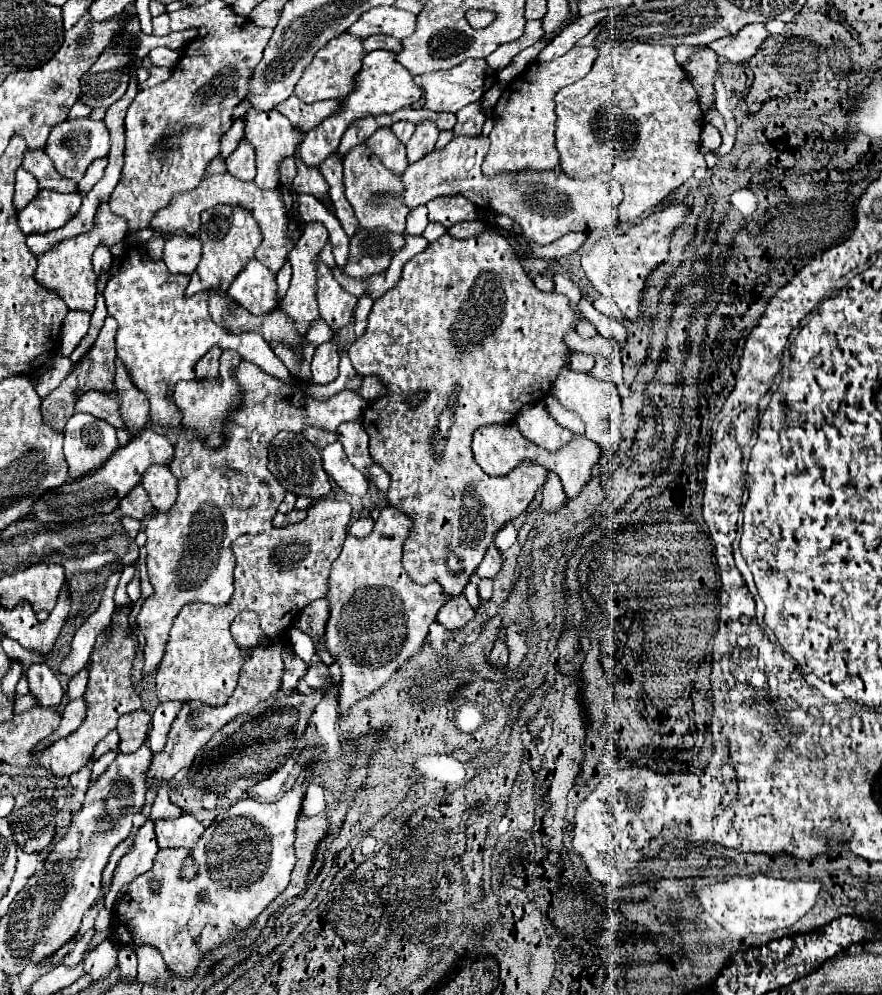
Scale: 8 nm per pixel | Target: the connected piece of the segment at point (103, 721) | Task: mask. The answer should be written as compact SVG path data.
M107 626L97 636L97 642L91 650L89 664L87 664L87 672L89 672L89 682L87 682L87 690L85 690L87 716L75 732L53 742L49 748L45 748L43 752L37 754L39 766L53 772L57 778L79 772L91 758L95 744L117 726L119 716L141 708L141 698L131 682L131 668L133 668L137 648L139 648L139 636L137 636L135 628L131 628L131 626L127 626L127 628L109 628Z

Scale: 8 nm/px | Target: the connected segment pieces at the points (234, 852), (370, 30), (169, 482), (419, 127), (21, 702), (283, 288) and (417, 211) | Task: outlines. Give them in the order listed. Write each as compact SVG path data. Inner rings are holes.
M303 764L303 770L291 790L283 794L281 800L275 802L257 802L253 798L243 798L237 804L233 804L227 812L221 812L211 826L205 828L201 838L195 842L191 852L187 848L167 848L159 850L155 864L149 872L137 876L129 888L127 894L119 900L113 912L113 930L115 938L129 942L131 948L139 944L151 944L155 946L163 958L165 964L179 976L191 976L195 966L199 964L201 956L221 944L223 940L229 940L235 936L237 930L243 930L253 924L257 914L275 898L279 896L287 882L289 874L295 866L295 824L301 814L303 804L303 784L307 784L307 764ZM191 856L191 860L197 864L195 878L187 880L181 876L183 862ZM151 882L159 882L159 890L151 890Z
M377 6L367 10L347 32L359 38L367 38L373 34L387 34L393 38L407 38L415 28L415 14L407 10L399 10L395 6Z
M159 464L149 466L141 476L141 486L149 494L153 506L161 512L167 512L171 502L175 502L177 482L167 466L159 466Z
M421 120L415 124L415 132L407 142L407 158L409 162L423 158L427 152L435 150L439 128L433 120Z
M29 692L29 694L25 694L25 696L17 696L15 698L15 714L19 714L19 712L25 712L25 710L31 710L31 708L35 708L37 706L37 702L35 702L35 696Z
M285 260L283 268L279 270L279 274L277 274L276 277L277 286L279 286L279 294L281 294L281 296L285 296L287 290L289 289L290 281L291 281L291 266L289 266L289 262Z
M417 206L407 214L407 230L405 230L405 234L423 234L427 224L429 224L427 208L425 206Z

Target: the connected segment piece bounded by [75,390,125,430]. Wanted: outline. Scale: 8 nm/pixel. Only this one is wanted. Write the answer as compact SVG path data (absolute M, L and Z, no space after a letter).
M99 390L81 392L75 400L75 412L93 414L93 416L109 422L111 426L125 430L123 420L119 416L119 402L115 402L115 398L107 392L99 392Z

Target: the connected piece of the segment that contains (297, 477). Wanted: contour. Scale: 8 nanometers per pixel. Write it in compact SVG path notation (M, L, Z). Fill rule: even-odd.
M307 428L305 434L295 434L295 432L279 432L275 436L275 440L271 442L271 452L269 452L269 470L273 472L273 476L285 486L287 490L287 496L283 498L281 506L279 506L279 512L281 514L289 514L293 508L307 508L311 505L311 498L321 498L321 496L327 496L331 491L331 485L329 482L329 476L325 474L323 466L321 466L321 454L319 450L325 448L327 444L335 442L337 440L337 434L335 432L327 432L327 430L321 430L321 428Z

